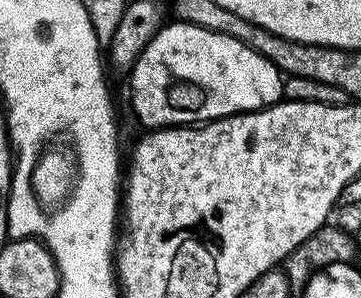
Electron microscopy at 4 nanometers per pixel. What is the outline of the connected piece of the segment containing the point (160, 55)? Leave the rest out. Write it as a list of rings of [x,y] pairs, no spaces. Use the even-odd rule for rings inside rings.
[[[170,21],[162,26],[143,48],[139,60],[128,75],[129,98],[133,101],[133,114],[145,128],[168,128],[215,122],[218,118],[229,118],[232,114],[249,114],[253,110],[264,110],[282,101],[281,81],[283,75],[271,60],[259,56],[255,48],[247,48],[231,36],[199,28],[190,22]]]

